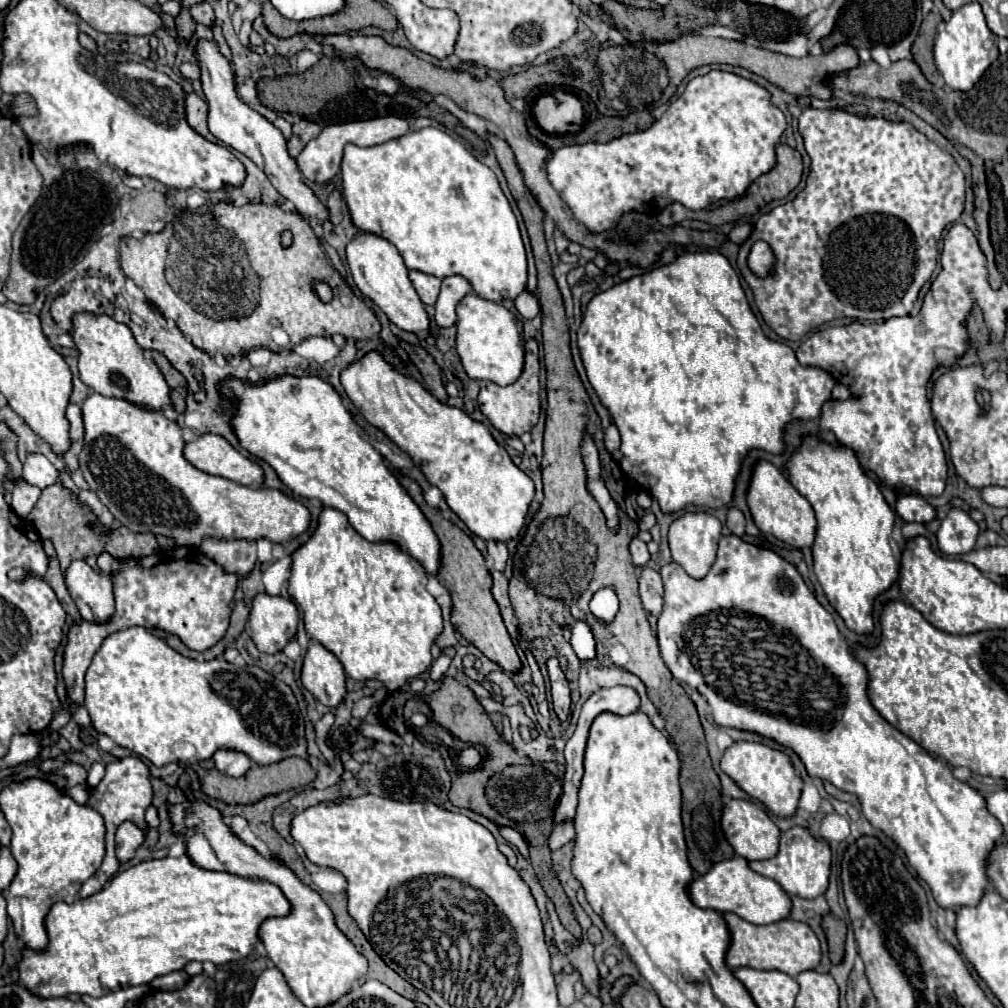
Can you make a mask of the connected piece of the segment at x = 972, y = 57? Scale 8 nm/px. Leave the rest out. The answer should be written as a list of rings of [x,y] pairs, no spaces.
[[[967,3],[961,9],[953,11],[951,19],[939,29],[933,45],[937,71],[945,79],[947,87],[957,91],[969,91],[981,79],[987,67],[998,58],[999,50],[994,41],[995,35],[987,29],[985,15],[979,3]]]

